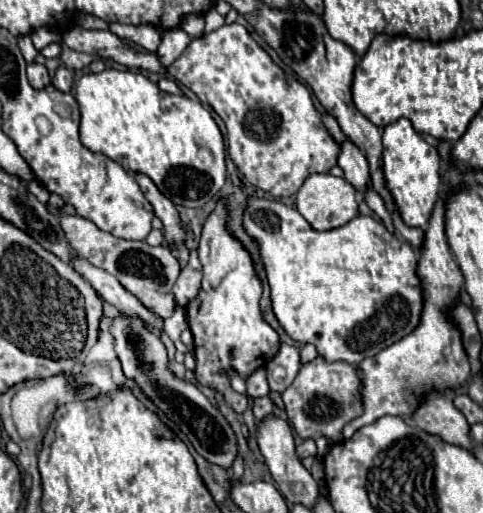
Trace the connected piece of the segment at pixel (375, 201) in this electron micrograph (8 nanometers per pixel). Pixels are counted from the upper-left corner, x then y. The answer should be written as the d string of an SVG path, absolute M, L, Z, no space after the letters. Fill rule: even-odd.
M367 187L365 189L365 201L367 201L367 205L381 217L381 221L385 223L385 227L393 233L395 231L395 227L393 227L393 223L391 223L391 215L389 215L389 211L387 211L387 207L385 207L385 203L383 203L383 199L375 193L375 189L373 187Z

